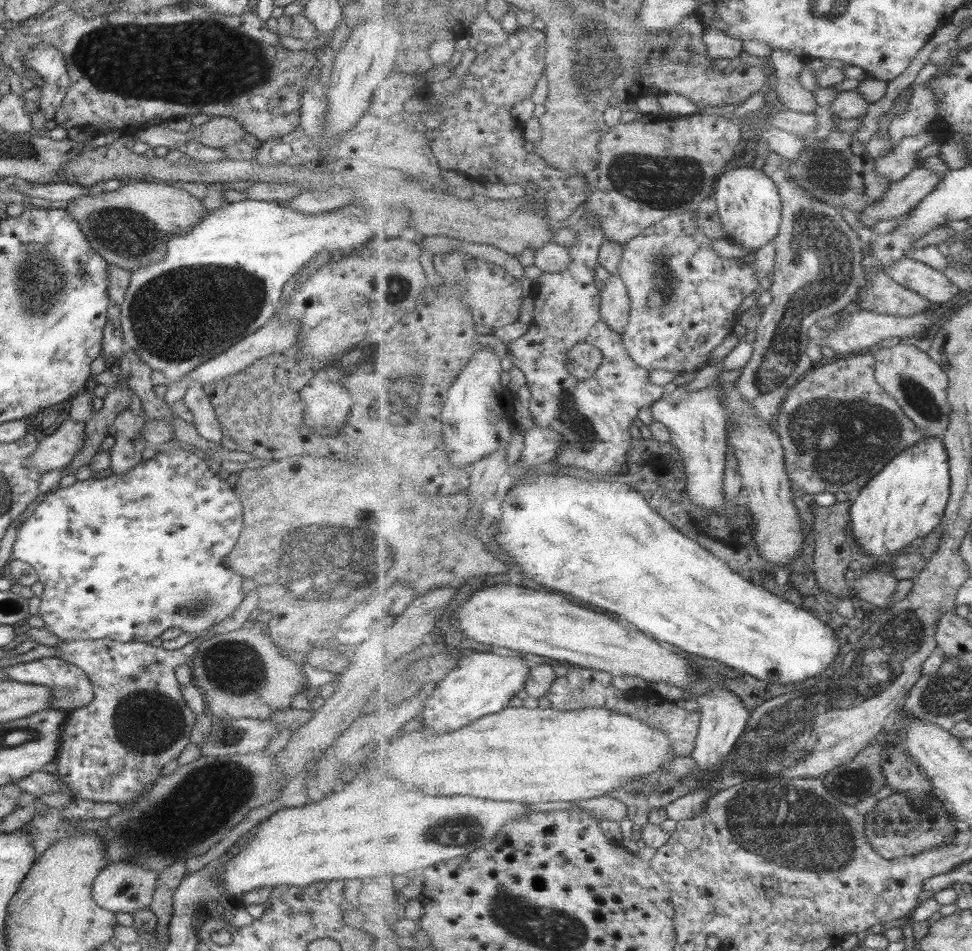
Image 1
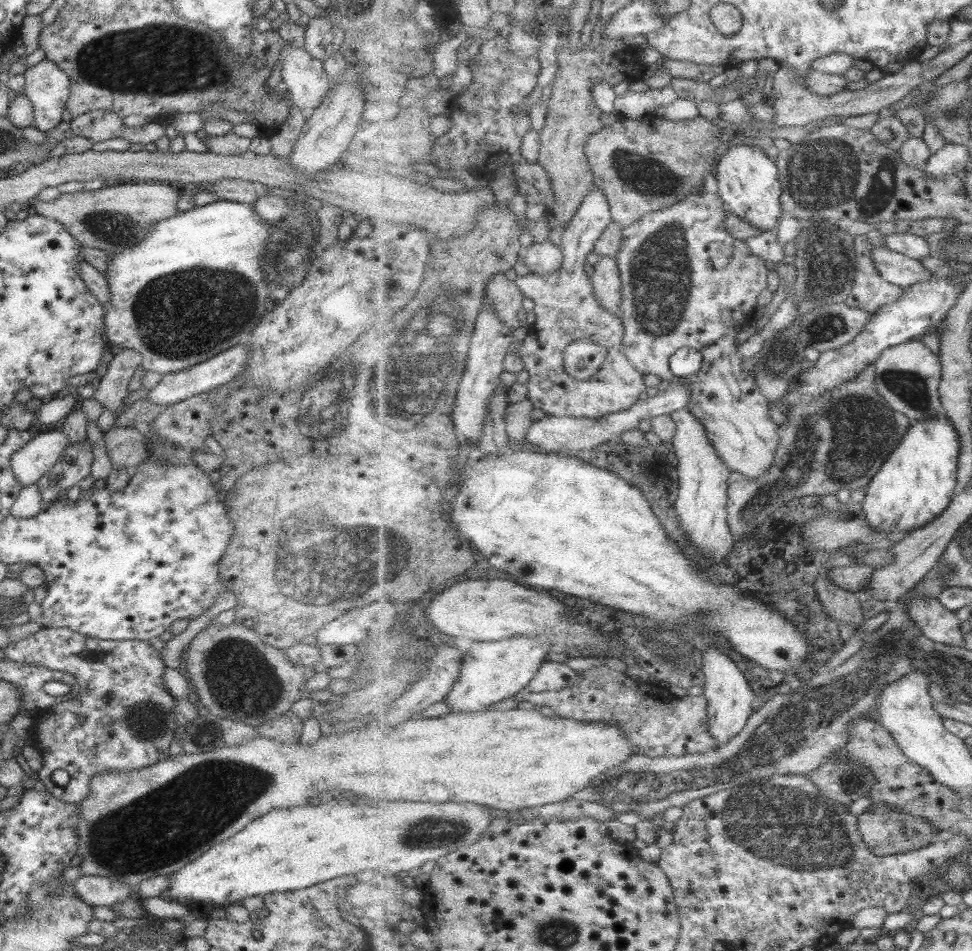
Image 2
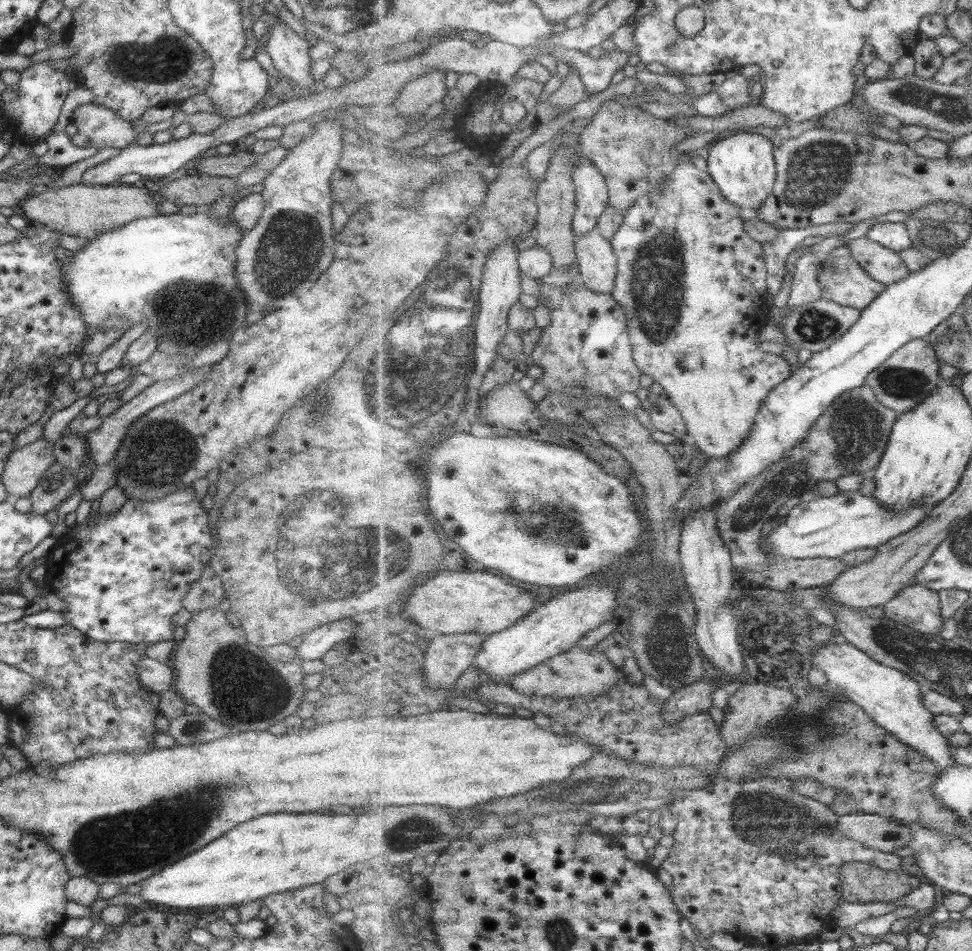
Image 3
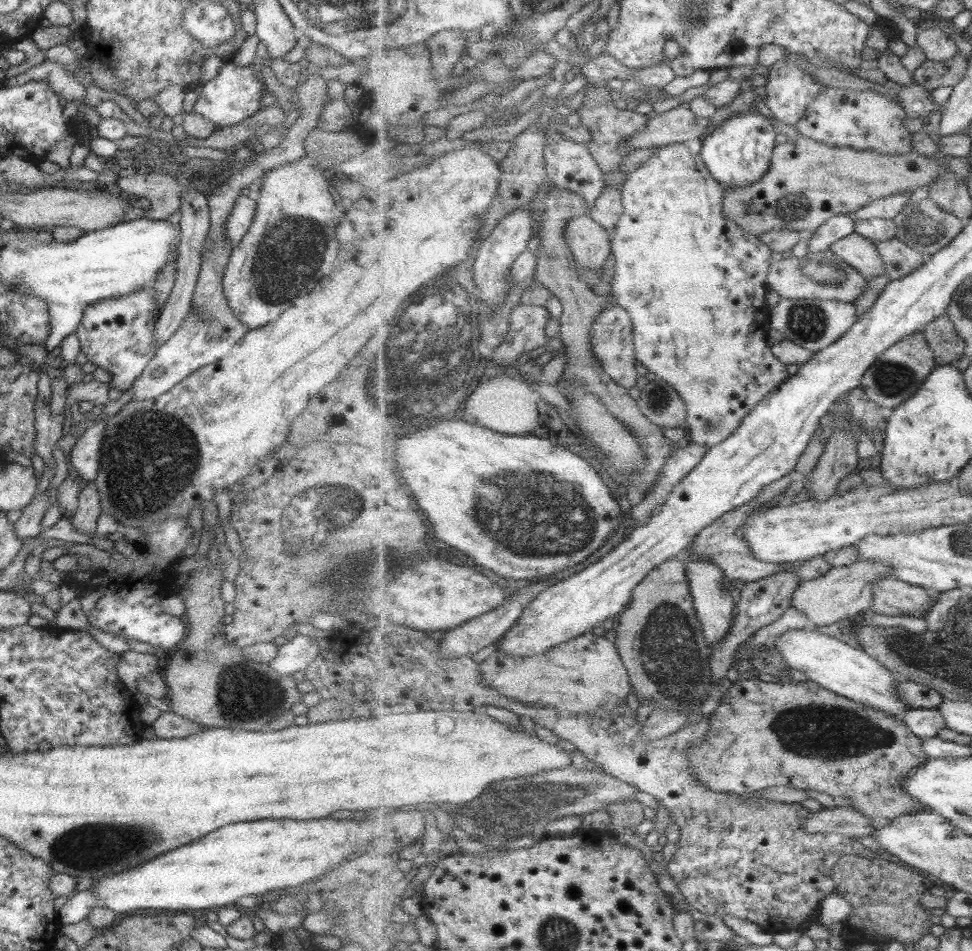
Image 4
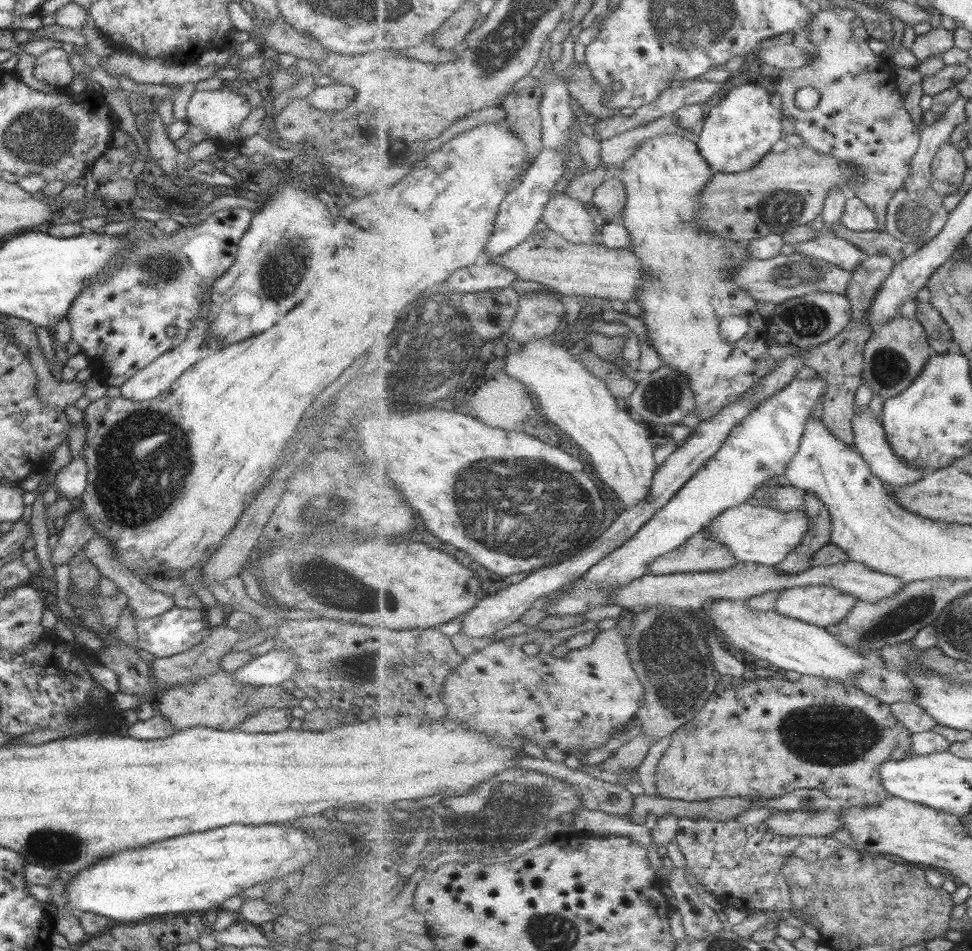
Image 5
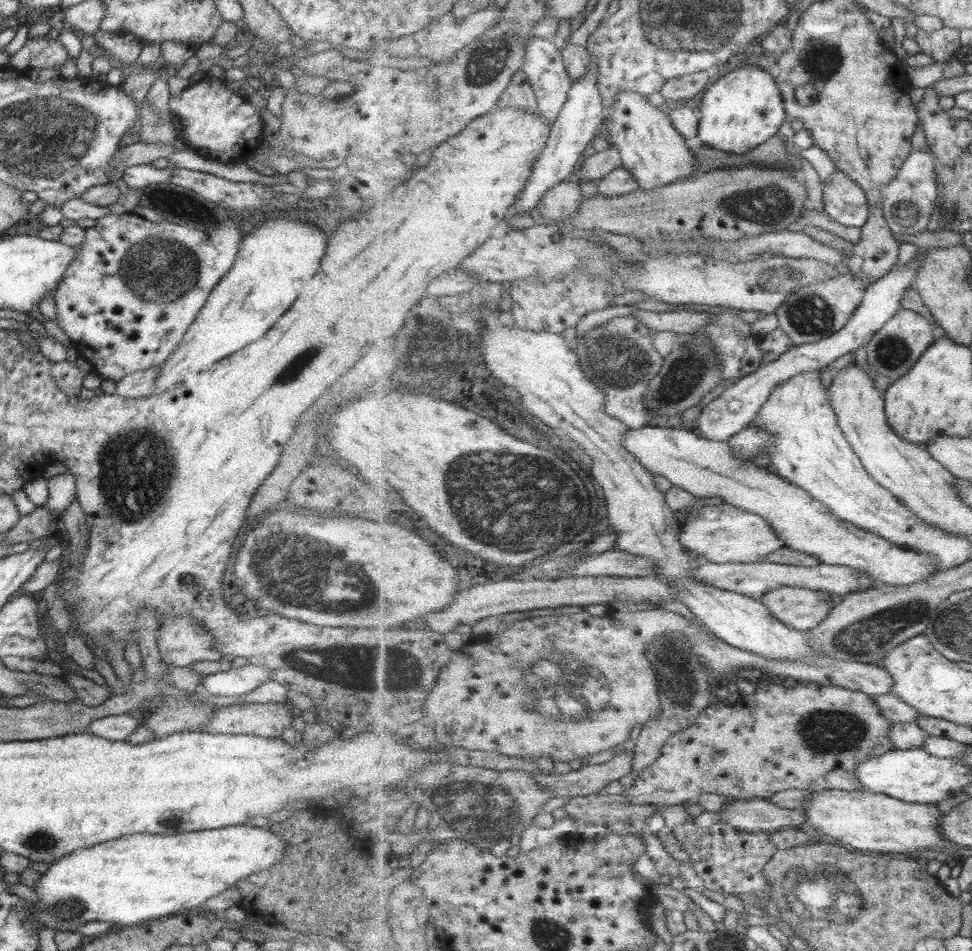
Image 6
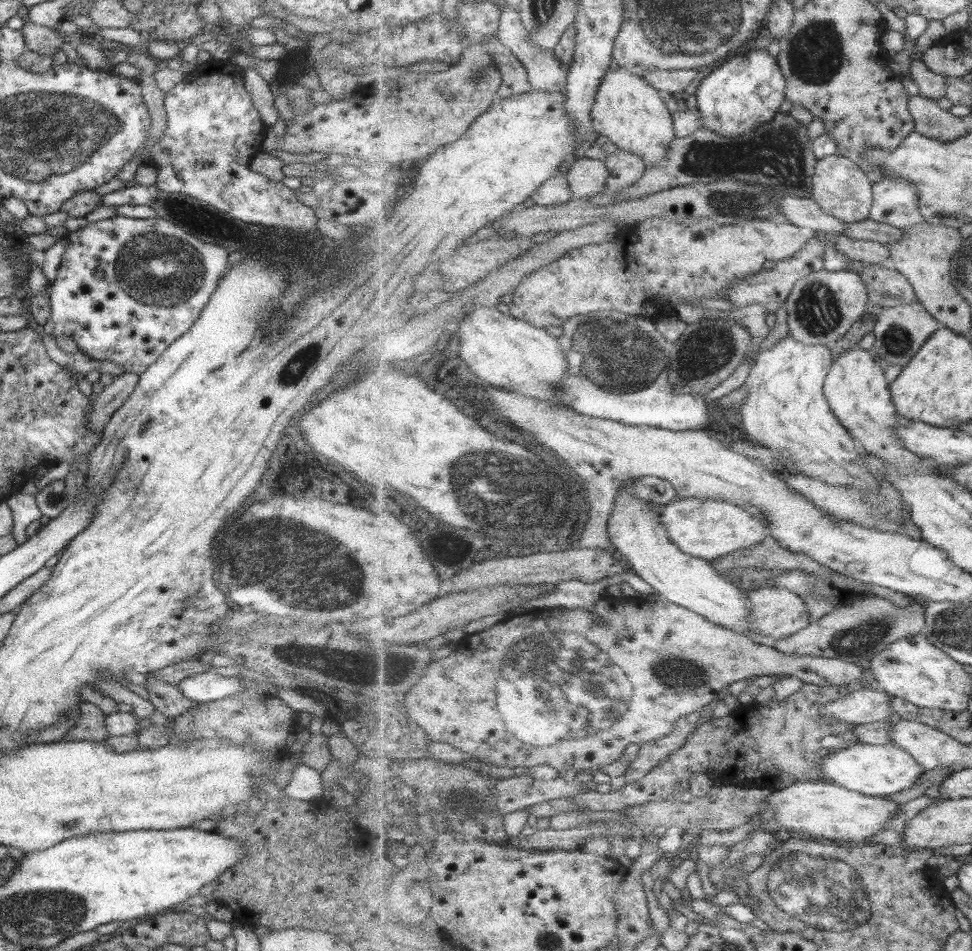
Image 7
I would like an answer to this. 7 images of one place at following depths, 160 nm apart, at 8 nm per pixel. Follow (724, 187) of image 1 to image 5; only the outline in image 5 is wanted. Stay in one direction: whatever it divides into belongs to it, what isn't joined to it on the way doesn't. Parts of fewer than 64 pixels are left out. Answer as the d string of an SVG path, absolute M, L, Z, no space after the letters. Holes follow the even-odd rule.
M744 78L732 82L721 94L720 101L711 108L704 120L703 130L696 140L711 169L723 173L751 171L784 138L781 126L784 114L773 108L772 94L755 80Z

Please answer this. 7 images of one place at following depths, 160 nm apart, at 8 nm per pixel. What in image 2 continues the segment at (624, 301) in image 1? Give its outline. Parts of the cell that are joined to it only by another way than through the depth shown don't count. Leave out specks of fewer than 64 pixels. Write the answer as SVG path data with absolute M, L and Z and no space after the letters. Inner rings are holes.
M602 256L593 265L591 280L594 282L594 293L607 311L618 314L621 311L622 278L616 257Z

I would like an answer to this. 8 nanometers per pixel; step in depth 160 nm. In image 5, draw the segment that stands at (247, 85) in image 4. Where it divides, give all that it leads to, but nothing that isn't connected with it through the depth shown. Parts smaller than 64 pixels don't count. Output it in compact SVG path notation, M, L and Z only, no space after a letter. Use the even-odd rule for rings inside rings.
M239 78L230 81L230 85L223 82L217 90L195 91L189 98L186 108L187 123L200 126L210 140L219 149L236 148L239 150L240 142L243 138L238 136L237 127L241 121L251 113L250 105L246 98L241 94L241 89L245 86L245 81Z

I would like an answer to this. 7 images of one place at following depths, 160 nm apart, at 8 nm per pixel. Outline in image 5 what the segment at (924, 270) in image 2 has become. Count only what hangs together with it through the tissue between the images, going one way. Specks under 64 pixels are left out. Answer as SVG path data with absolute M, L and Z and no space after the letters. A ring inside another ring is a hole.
M835 232L822 233L815 240L798 242L794 248L799 254L826 260L852 273L862 266L867 255L856 244Z

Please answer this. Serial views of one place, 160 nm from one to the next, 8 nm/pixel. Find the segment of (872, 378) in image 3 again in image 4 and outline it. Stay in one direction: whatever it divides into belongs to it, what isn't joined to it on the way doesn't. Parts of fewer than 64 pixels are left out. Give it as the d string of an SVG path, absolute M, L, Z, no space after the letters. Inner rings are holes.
M922 331L906 336L901 342L894 344L874 363L874 366L862 377L861 388L871 400L885 408L886 412L901 406L909 400L926 383L939 364L933 350Z

